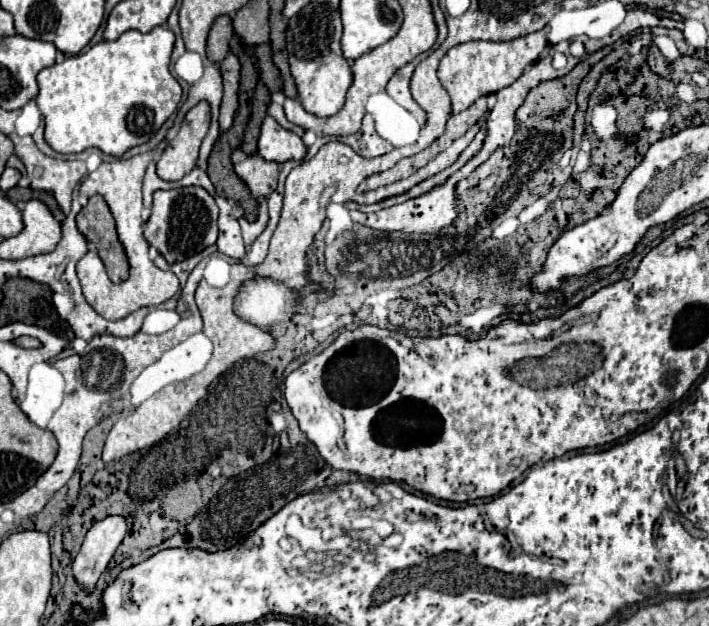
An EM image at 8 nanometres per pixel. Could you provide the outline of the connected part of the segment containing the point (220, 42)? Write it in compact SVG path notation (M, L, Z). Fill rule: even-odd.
M222 15L214 21L212 29L210 29L210 35L208 35L208 47L206 47L206 53L208 53L208 59L212 63L220 63L228 51L230 51L230 39L234 35L234 29L232 29L232 19L228 15Z

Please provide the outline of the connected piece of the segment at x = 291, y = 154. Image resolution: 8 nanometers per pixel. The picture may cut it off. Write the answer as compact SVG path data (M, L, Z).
M268 115L260 129L258 153L266 161L276 161L276 163L302 161L306 155L306 145L296 133L280 127L276 119Z

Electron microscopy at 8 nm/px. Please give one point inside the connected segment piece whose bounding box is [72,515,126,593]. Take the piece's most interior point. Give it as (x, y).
(101, 542)

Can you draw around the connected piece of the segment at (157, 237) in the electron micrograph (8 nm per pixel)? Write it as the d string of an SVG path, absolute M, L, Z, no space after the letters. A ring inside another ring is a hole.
M202 187L156 191L152 215L144 225L144 239L152 247L156 247L170 265L174 265L216 243L218 237L216 219L218 219L218 205L212 199L212 195Z

